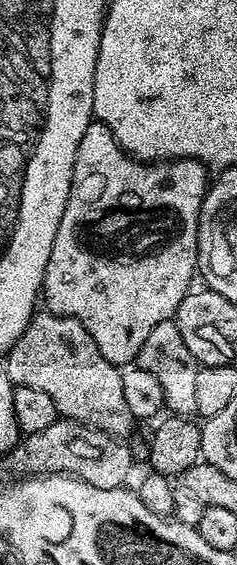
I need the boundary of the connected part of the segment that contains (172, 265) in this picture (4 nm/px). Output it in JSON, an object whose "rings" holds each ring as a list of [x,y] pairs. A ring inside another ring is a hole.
{"rings":[[[93,122],[89,124],[86,134],[82,134],[82,142],[78,142],[76,161],[72,167],[72,185],[66,202],[66,210],[62,214],[62,222],[58,222],[58,234],[54,234],[54,246],[50,250],[50,258],[46,262],[44,271],[44,286],[42,300],[46,303],[47,311],[55,316],[69,316],[74,318],[94,338],[98,350],[102,350],[102,358],[106,358],[111,364],[128,366],[135,361],[138,350],[142,350],[142,342],[150,335],[150,330],[158,326],[158,322],[166,322],[175,317],[178,306],[183,302],[193,287],[192,275],[198,272],[196,262],[196,235],[198,234],[198,222],[200,221],[200,207],[204,201],[204,193],[207,192],[210,176],[207,176],[205,165],[198,160],[165,160],[163,162],[141,162],[123,152],[120,143],[114,138],[114,134],[105,124]]]}

